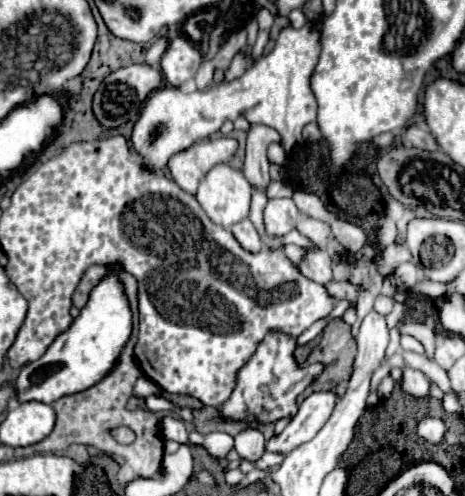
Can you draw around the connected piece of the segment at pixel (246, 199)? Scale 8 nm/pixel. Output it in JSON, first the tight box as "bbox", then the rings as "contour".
{"bbox":[196,165,252,227],"contour":[[[216,165],[202,179],[196,199],[206,215],[222,227],[248,219],[252,187],[246,177],[230,165]]]}

